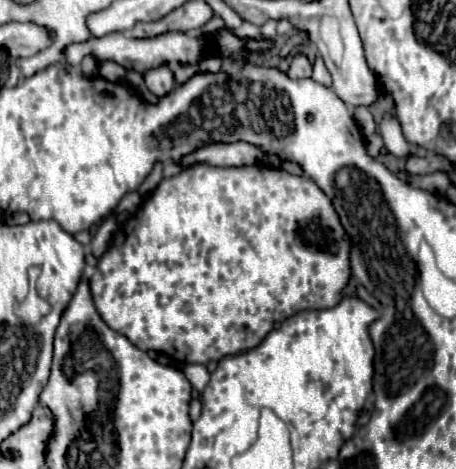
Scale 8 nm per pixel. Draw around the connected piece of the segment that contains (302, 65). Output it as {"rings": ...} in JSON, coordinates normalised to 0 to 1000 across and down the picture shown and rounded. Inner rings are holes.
{"rings":[[[647,115],[643,132],[638,132],[638,145],[629,154],[638,166],[682,166],[686,158],[686,141],[682,132],[673,128],[669,115]]]}

